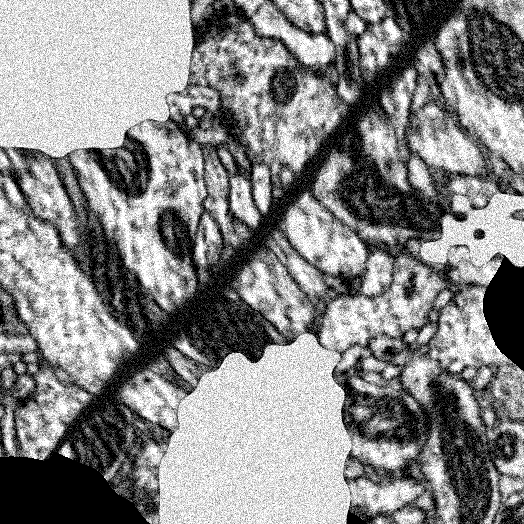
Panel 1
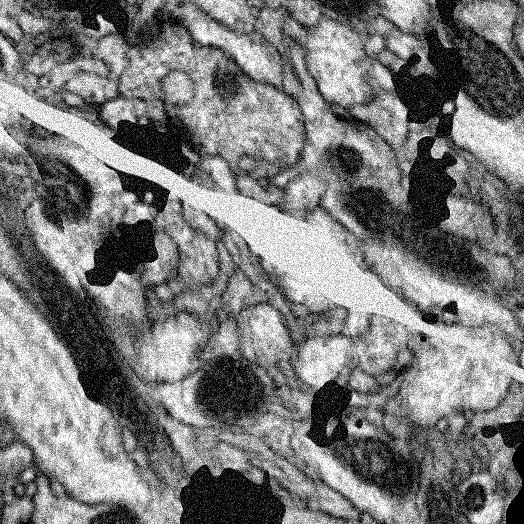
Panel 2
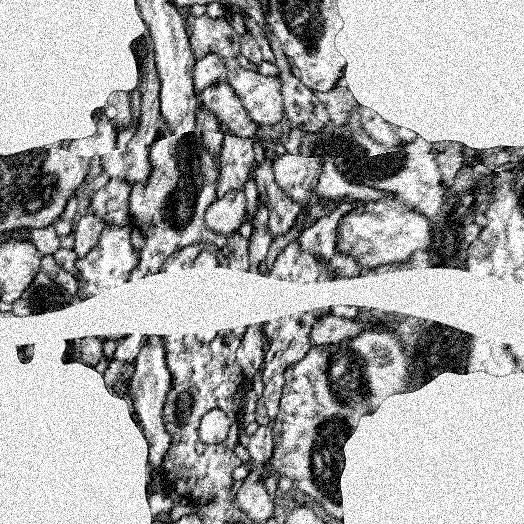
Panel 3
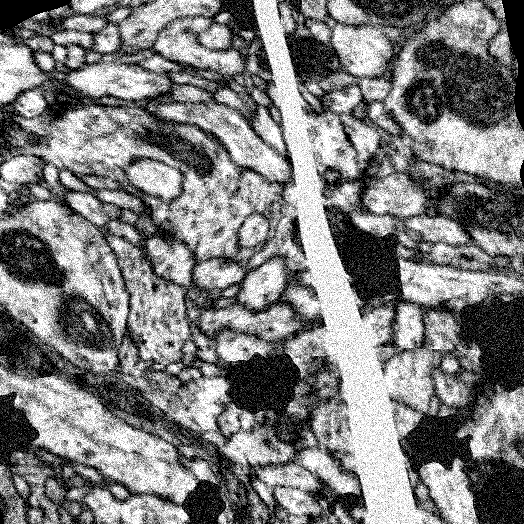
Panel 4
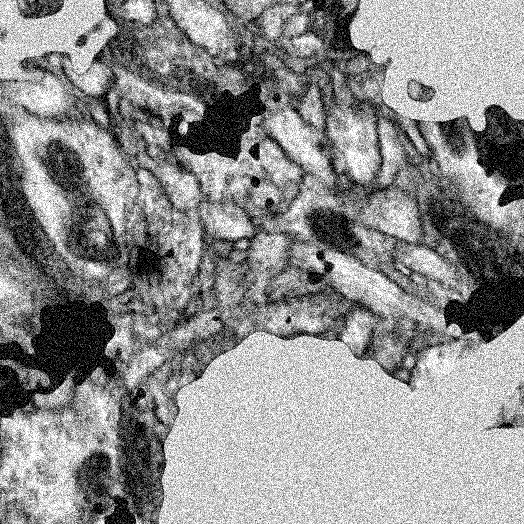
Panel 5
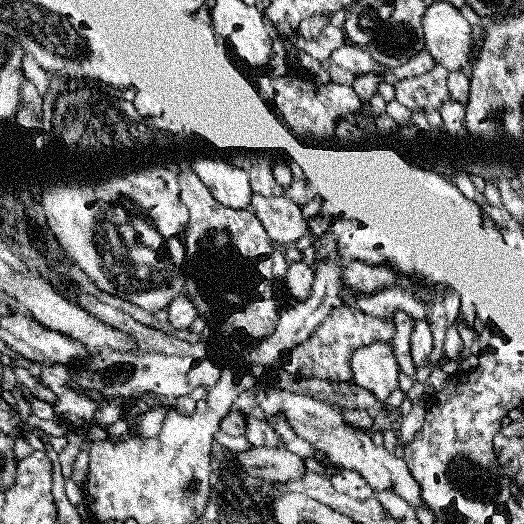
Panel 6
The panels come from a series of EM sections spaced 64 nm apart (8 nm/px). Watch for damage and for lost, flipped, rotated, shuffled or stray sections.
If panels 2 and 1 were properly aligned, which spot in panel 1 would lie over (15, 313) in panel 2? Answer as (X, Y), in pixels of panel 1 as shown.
(50, 252)

